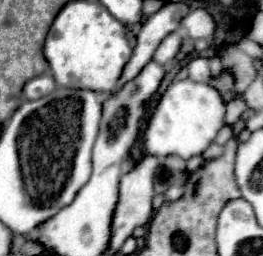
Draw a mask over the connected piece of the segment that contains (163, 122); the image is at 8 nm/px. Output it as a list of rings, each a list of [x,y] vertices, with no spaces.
[[[190,79],[172,81],[170,87],[160,97],[152,117],[148,119],[144,131],[144,151],[154,157],[178,155],[182,159],[190,159],[192,155],[200,155],[218,135],[224,125],[226,103],[220,93],[212,89],[208,83],[196,83]]]

